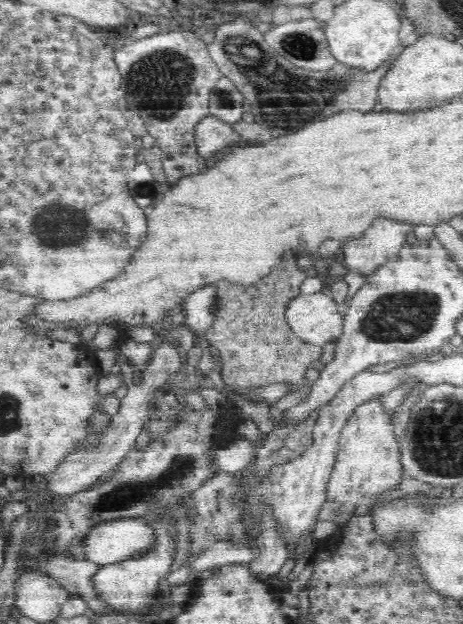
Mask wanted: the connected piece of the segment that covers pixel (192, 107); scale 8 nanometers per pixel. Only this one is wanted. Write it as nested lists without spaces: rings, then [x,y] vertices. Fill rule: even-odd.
[[[174,26],[167,32],[161,31],[150,37],[138,40],[126,39],[118,49],[120,51],[114,55],[114,59],[122,75],[122,89],[126,91],[126,101],[130,109],[144,120],[148,134],[155,139],[154,145],[164,152],[163,170],[168,177],[168,184],[172,183],[176,186],[182,178],[206,171],[208,169],[206,161],[200,157],[197,150],[195,127],[201,119],[209,115],[210,92],[223,74],[212,61],[208,46],[201,35]]]

